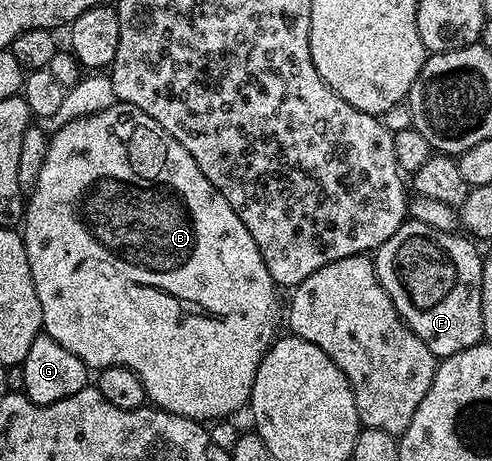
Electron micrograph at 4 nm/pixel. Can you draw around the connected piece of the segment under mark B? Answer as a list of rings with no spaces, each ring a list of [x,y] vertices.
[[[115,102],[112,106],[108,106],[108,110],[100,110],[91,116],[81,116],[75,120],[70,120],[64,127],[57,129],[50,136],[48,154],[44,154],[44,166],[40,168],[40,178],[36,178],[36,186],[28,194],[26,215],[22,218],[20,235],[24,242],[24,250],[28,254],[28,270],[32,270],[32,282],[36,286],[36,298],[40,298],[42,326],[45,335],[51,336],[56,342],[60,342],[60,346],[64,346],[64,350],[72,350],[72,354],[76,354],[76,358],[80,358],[80,362],[84,362],[87,369],[101,370],[112,366],[124,366],[136,373],[140,382],[144,382],[146,399],[153,407],[161,408],[163,412],[171,412],[189,420],[199,422],[222,420],[225,416],[240,411],[241,408],[243,411],[249,405],[252,386],[256,382],[256,370],[260,366],[260,362],[266,357],[270,345],[276,339],[274,331],[278,328],[279,289],[275,285],[272,274],[268,274],[268,266],[264,266],[264,258],[260,254],[252,234],[248,234],[248,226],[244,226],[244,222],[240,222],[236,210],[232,210],[232,206],[228,206],[224,194],[220,194],[220,190],[216,190],[216,186],[212,186],[212,182],[208,182],[208,178],[200,170],[200,166],[196,166],[192,154],[188,154],[188,150],[184,150],[184,146],[180,146],[180,142],[176,142],[176,138],[172,138],[172,134],[168,134],[168,130],[164,130],[164,126],[160,126],[160,122],[156,122],[156,118],[148,118],[148,114],[144,114],[144,110],[131,104]]]

